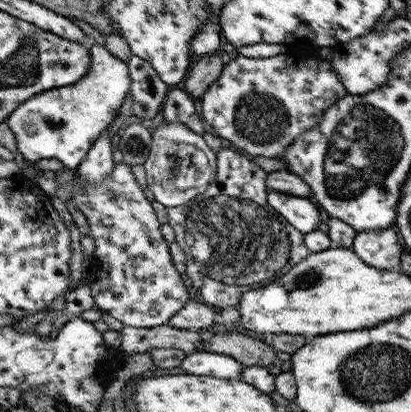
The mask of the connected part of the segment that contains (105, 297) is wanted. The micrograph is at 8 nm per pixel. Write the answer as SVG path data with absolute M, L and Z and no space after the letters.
M121 162L115 164L113 170L101 182L86 184L80 178L73 176L71 171L57 172L53 179L57 182L70 182L75 189L75 195L67 202L73 204L89 224L88 233L94 242L94 254L91 256L90 290L95 309L103 312L121 324L135 328L153 328L166 325L166 321L189 301L187 288L183 285L181 276L173 266L167 242L161 237L159 222L151 209L150 197L146 191L137 186L129 167Z

